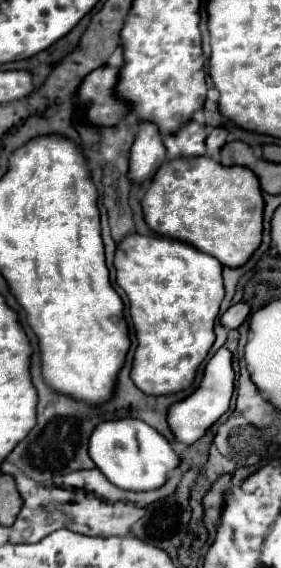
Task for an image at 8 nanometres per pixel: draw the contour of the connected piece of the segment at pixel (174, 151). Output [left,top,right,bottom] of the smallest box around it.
[163,120,207,160]

